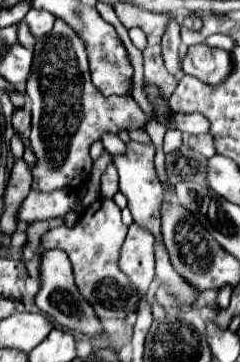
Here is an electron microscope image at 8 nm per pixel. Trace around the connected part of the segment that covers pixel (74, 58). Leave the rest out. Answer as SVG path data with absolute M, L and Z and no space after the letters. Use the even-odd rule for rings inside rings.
M61 19L55 27L37 39L33 71L27 81L27 95L31 99L31 149L37 157L31 167L35 191L55 191L57 187L73 185L75 177L83 171L91 171L89 147L101 139L105 131L119 133L121 129L133 129L147 121L145 113L133 101L133 97L103 97L91 83L89 61L83 39L71 31Z

